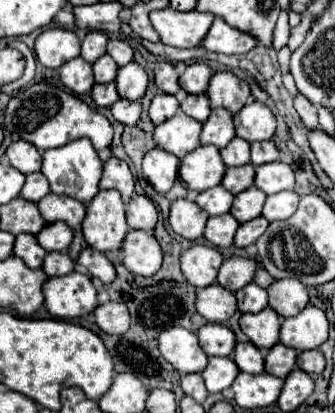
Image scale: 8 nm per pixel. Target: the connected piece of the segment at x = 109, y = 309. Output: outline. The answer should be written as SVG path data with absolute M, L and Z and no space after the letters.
M103 303L93 311L93 315L97 327L109 335L123 335L129 329L129 311L123 303Z

